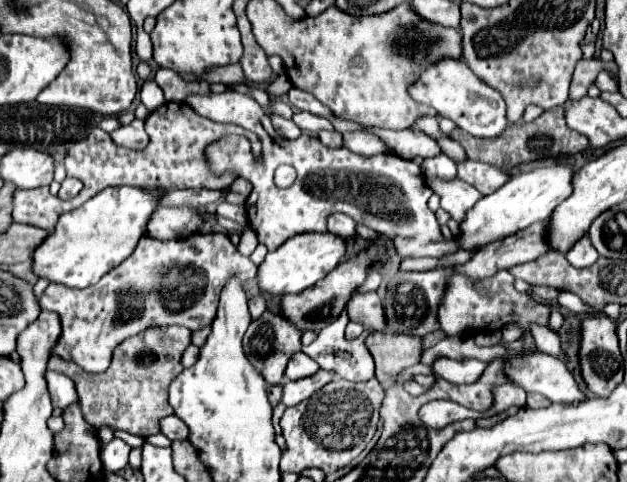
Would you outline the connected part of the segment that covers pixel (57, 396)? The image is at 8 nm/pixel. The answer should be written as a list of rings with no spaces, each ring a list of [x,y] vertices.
[[[47,372],[45,378],[47,378],[53,408],[65,410],[71,404],[79,402],[79,396],[77,396],[77,390],[75,390],[75,384],[71,378],[67,378],[65,374],[59,374],[59,372]]]

